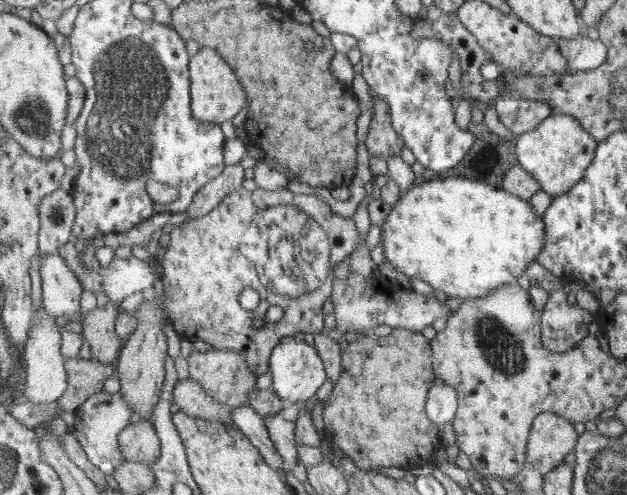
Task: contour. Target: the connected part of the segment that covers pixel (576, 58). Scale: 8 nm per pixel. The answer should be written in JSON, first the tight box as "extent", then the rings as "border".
{"extent":[559,33,609,72],"border":[[[583,33],[573,39],[559,39],[560,50],[568,59],[569,72],[591,71],[606,62],[609,50],[600,38],[592,40]]]}

